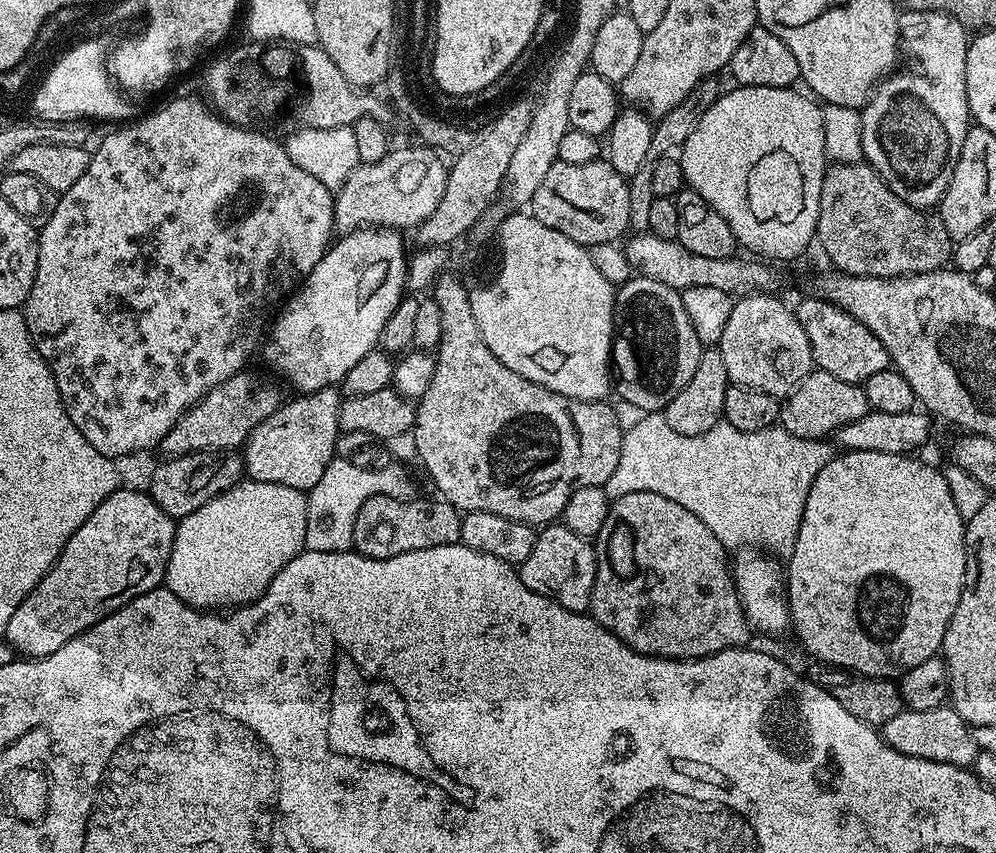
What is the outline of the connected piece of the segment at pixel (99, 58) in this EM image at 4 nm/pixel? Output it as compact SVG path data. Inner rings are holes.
M86 38L78 42L78 45L66 51L49 70L46 78L39 86L32 106L36 117L43 123L64 123L70 120L116 120L112 122L124 122L131 119L135 113L130 101L116 86L110 77L106 62L108 55L107 45L99 43L96 38Z

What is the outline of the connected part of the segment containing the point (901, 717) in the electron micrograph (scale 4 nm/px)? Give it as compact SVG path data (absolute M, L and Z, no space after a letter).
M948 704L935 707L934 710L914 711L902 708L894 718L881 725L880 733L884 741L899 753L926 758L927 761L946 762L958 765L959 768L971 767L980 751L968 724Z

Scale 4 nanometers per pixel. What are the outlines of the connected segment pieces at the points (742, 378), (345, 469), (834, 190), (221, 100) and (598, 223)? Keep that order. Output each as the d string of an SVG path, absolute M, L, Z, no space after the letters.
M776 294L739 297L732 305L718 347L732 384L783 398L813 371L814 361L802 322L798 322L795 311L778 297Z
M333 458L330 466L318 478L318 486L309 488L308 517L306 518L306 538L304 546L310 552L346 552L352 548L354 518L362 510L362 502L375 496L411 500L417 495L412 485L412 476L396 462L389 462L381 468L353 466Z
M867 162L832 164L825 171L815 239L835 271L870 278L936 272L949 263L954 247L939 218L902 202Z
M245 42L241 48L236 48L233 52L228 52L225 56L220 56L208 68L208 73L204 76L204 88L208 91L207 99L210 101L211 107L215 109L219 115L223 116L225 120L231 120L241 126L247 125L248 120L264 120L268 119L270 123L276 128L284 128L285 133L295 132L297 128L313 128L314 130L324 130L326 128L347 128L356 123L358 118L369 116L381 122L387 121L389 105L379 100L376 96L371 96L373 93L368 90L357 90L351 82L346 78L342 78L342 70L338 70L338 66L334 66L334 62L330 62L330 58L324 53L323 48L316 44L301 44L299 46L293 43L257 43Z
M604 158L583 166L570 166L570 162L557 160L534 192L530 212L542 226L550 226L550 230L558 230L558 234L566 234L566 238L579 244L615 244L630 228L628 180Z

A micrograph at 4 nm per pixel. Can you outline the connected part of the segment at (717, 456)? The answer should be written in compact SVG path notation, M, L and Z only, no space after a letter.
M650 412L641 415L639 418L641 420L632 429L627 429L624 432L624 441L622 442L622 450L618 458L618 466L614 466L614 474L610 474L608 481L602 485L604 493L609 498L615 498L622 494L634 494L635 492L662 494L662 498L670 498L670 502L678 502L678 506L683 506L686 510L690 510L690 514L694 514L694 518L706 522L706 526L710 526L714 538L718 538L718 542L722 542L725 549L744 548L749 544L752 547L749 549L763 550L776 558L787 558L792 555L794 542L798 538L798 526L802 522L804 511L806 510L806 494L810 494L810 486L814 486L814 478L818 478L822 466L826 466L826 462L830 462L833 458L834 448L831 443L828 445L825 439L803 440L794 434L790 434L782 426L743 432L742 430L734 430L734 426L723 422L710 426L710 430L706 434L687 436L686 434L678 434L674 430L670 430L666 418L660 412Z

